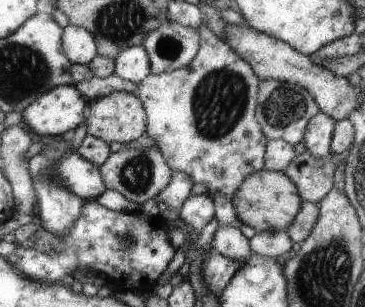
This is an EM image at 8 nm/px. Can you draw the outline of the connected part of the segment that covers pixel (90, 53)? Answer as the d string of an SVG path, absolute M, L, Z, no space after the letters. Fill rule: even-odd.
M68 25L62 34L62 49L72 63L88 65L98 54L95 37L77 25Z

